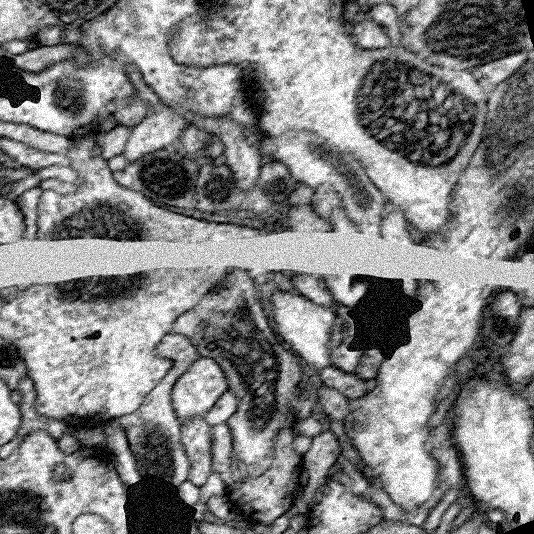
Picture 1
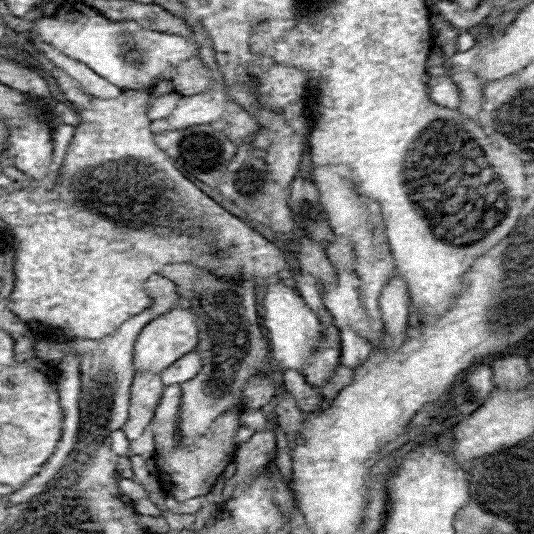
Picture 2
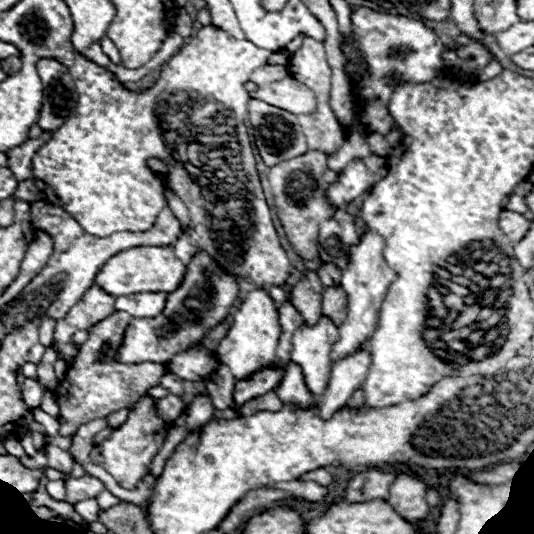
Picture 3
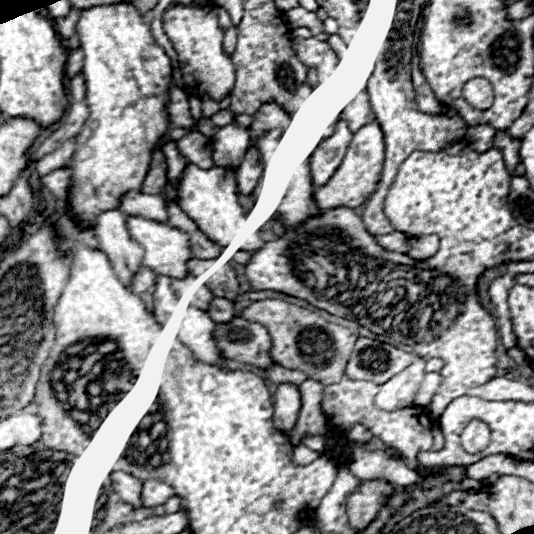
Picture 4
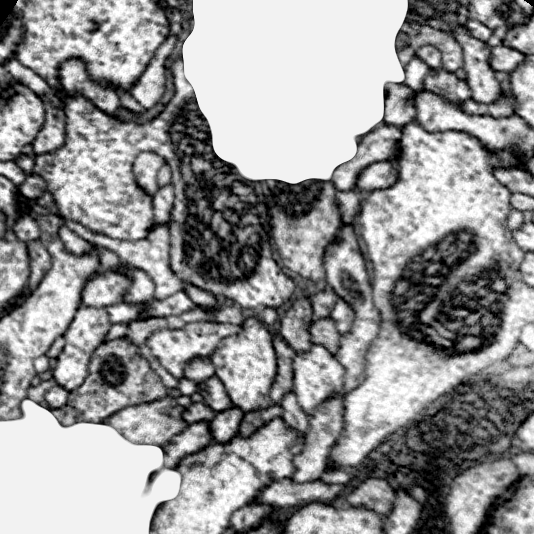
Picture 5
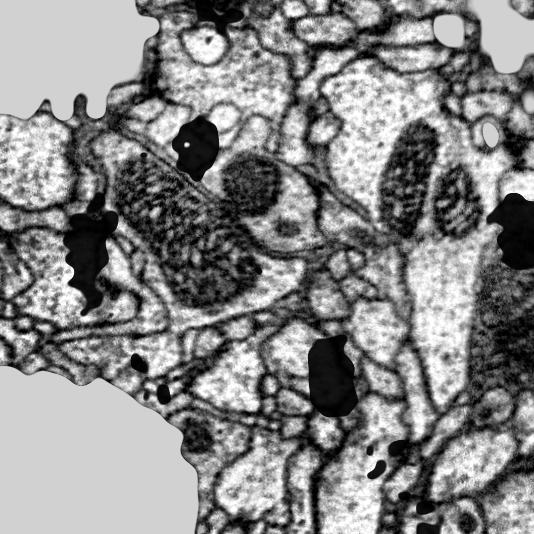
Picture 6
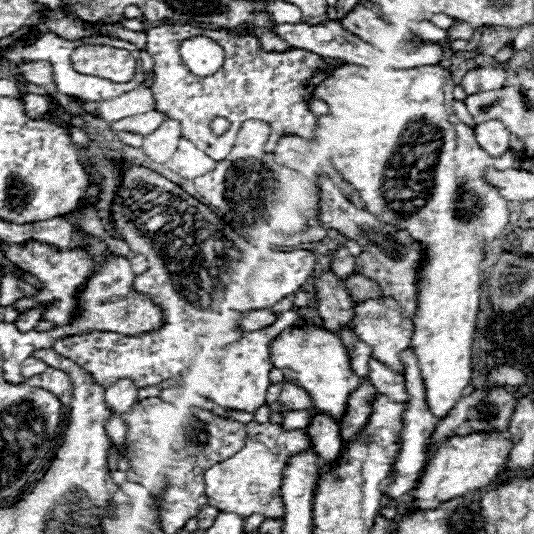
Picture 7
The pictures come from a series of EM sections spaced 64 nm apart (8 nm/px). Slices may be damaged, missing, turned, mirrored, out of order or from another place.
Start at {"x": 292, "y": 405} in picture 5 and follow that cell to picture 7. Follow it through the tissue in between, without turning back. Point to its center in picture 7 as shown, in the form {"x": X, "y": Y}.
{"x": 389, "y": 385}

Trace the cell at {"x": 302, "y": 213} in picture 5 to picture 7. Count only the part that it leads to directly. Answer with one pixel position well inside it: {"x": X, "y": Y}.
{"x": 248, "y": 188}

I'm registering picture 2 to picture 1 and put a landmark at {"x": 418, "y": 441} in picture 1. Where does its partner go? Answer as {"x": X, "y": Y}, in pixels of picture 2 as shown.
{"x": 351, "y": 473}

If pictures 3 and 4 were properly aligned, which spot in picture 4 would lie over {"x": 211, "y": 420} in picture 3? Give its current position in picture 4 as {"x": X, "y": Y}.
{"x": 174, "y": 124}

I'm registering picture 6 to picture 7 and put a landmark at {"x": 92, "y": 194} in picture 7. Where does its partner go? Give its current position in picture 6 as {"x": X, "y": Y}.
{"x": 96, "y": 187}

